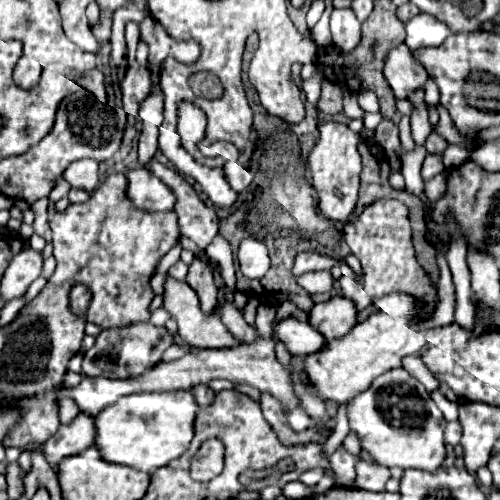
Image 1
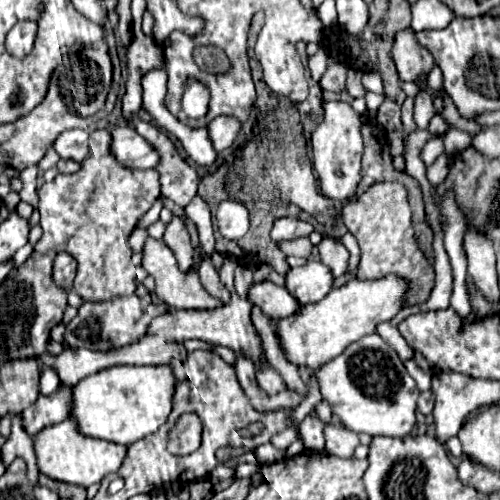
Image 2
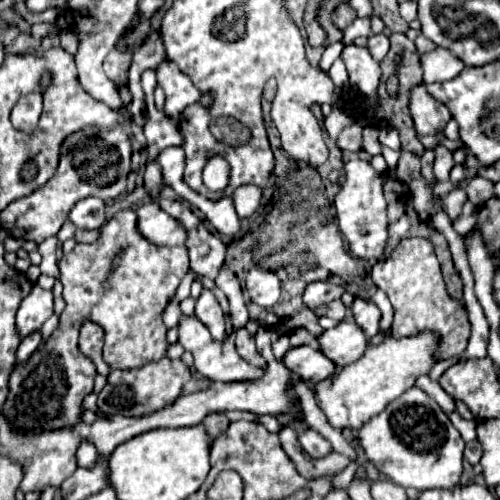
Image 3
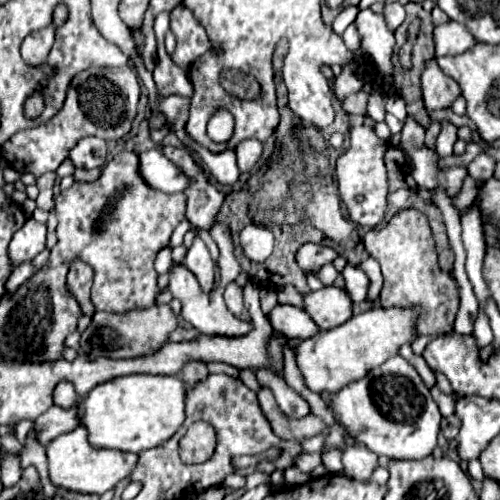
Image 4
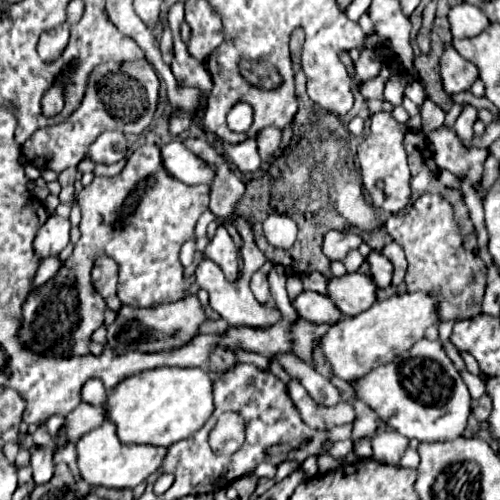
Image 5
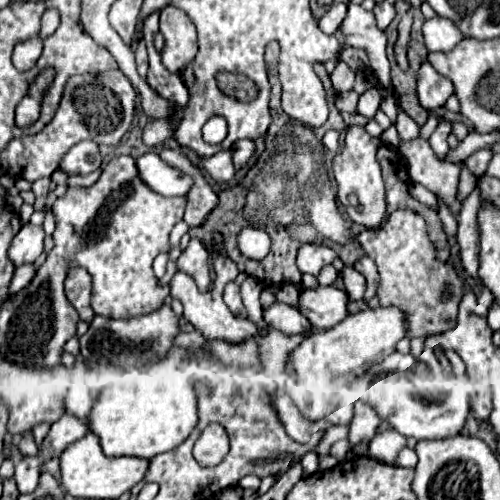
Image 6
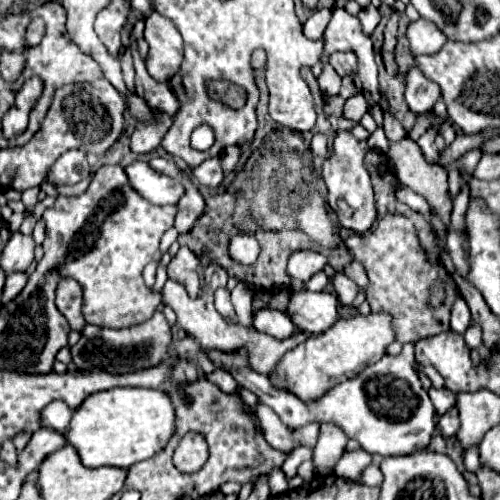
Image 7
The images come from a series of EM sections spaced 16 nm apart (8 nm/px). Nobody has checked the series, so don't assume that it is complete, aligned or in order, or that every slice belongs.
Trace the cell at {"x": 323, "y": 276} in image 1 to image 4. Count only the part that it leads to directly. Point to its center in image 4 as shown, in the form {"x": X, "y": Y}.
{"x": 327, "y": 275}

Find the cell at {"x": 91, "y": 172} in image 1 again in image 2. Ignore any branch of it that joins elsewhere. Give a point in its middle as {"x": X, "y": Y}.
{"x": 73, "y": 145}

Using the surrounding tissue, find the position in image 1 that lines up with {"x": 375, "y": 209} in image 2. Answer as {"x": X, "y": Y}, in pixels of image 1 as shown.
{"x": 376, "y": 228}

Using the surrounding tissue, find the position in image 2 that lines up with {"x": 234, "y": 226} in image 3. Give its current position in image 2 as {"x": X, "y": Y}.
{"x": 209, "y": 156}

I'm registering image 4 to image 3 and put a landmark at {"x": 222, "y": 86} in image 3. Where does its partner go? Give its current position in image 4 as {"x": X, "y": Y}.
{"x": 235, "y": 38}

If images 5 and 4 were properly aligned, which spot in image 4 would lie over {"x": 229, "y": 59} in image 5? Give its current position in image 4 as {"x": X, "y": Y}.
{"x": 212, "y": 68}

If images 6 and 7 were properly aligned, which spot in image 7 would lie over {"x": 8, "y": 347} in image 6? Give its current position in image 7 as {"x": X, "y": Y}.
{"x": 0, "y": 358}

